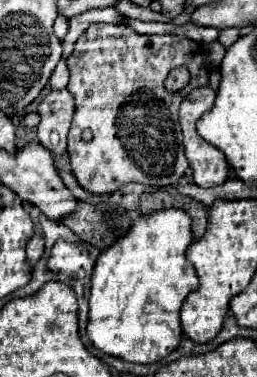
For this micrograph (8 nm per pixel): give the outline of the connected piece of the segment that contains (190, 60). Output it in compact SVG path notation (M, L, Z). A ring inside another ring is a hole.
M99 24L103 28L103 38L81 36L75 44L75 52L67 58L71 80L67 90L75 98L75 116L69 130L67 154L71 158L73 174L79 186L93 194L117 192L127 182L141 182L155 188L175 186L179 178L187 172L189 160L185 158L183 134L179 126L179 104L193 90L209 84L209 68L205 68L205 58L200 45L185 37L174 34L137 34L129 26ZM177 66L189 66L191 82L185 90L169 94L163 86L167 74ZM83 130L93 132L93 140L85 142L81 138Z

